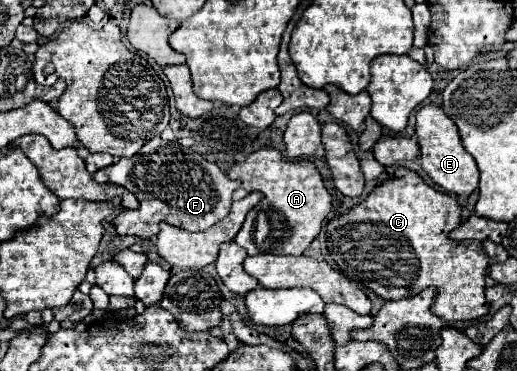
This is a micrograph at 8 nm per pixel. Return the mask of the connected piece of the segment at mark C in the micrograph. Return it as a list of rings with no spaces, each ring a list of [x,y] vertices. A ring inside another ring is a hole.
[[[398,167],[398,171],[376,185],[370,195],[350,209],[346,215],[340,215],[326,225],[326,243],[330,257],[338,269],[354,283],[374,291],[386,301],[396,301],[402,297],[412,297],[426,287],[436,287],[434,313],[446,321],[472,321],[488,313],[488,301],[484,299],[484,277],[486,267],[490,265],[488,255],[482,249],[482,243],[474,241],[452,241],[448,233],[460,223],[462,207],[450,193],[442,193],[414,171]]]

